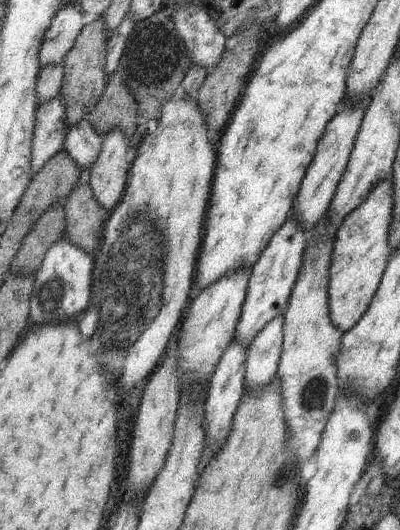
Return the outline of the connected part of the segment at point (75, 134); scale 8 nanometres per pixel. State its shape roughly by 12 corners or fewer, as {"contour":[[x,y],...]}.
{"contour":[[87,119],[67,127],[64,150],[80,171],[98,159],[103,136]]}

